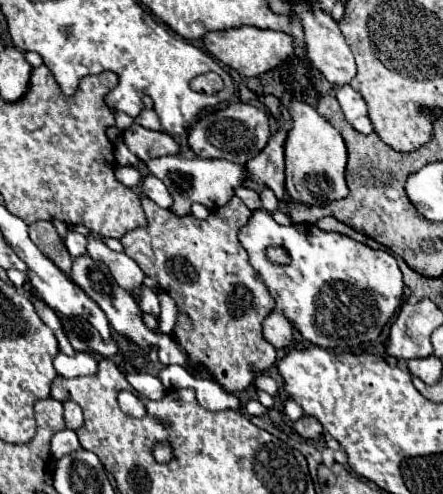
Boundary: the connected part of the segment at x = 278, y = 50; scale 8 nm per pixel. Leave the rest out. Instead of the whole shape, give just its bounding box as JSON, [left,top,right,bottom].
[204,27,294,77]

